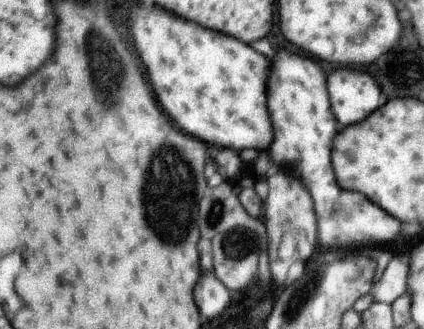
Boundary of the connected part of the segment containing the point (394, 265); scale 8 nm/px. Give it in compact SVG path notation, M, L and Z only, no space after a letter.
M405 255L391 258L377 283L371 287L369 295L373 302L391 305L407 287L408 264Z

